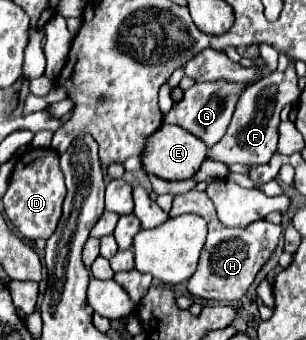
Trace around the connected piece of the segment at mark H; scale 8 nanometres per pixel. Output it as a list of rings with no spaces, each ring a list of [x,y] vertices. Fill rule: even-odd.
[[[197,189],[173,199],[173,209],[169,215],[177,217],[177,215],[185,215],[185,213],[195,213],[195,215],[205,217],[207,225],[209,225],[209,235],[207,235],[207,243],[205,243],[201,259],[199,259],[199,267],[197,267],[195,275],[187,281],[189,293],[195,297],[201,297],[201,299],[211,299],[211,301],[241,299],[247,293],[249,285],[255,281],[261,267],[269,261],[271,253],[275,251],[279,237],[283,233],[283,227],[273,225],[265,219],[259,219],[259,221],[251,223],[247,229],[225,229],[225,225],[221,225],[215,215],[213,201],[207,197],[207,193],[201,193]]]

